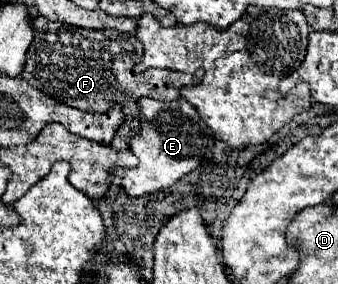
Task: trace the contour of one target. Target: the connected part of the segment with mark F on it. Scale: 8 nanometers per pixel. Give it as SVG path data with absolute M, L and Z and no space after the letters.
M35 17L33 29L35 37L29 45L21 77L45 95L83 111L103 113L111 103L119 103L125 113L123 135L131 137L139 129L137 99L145 97L145 93L137 93L137 73L133 73L133 65L141 59L137 37L113 29L77 29L45 17Z

